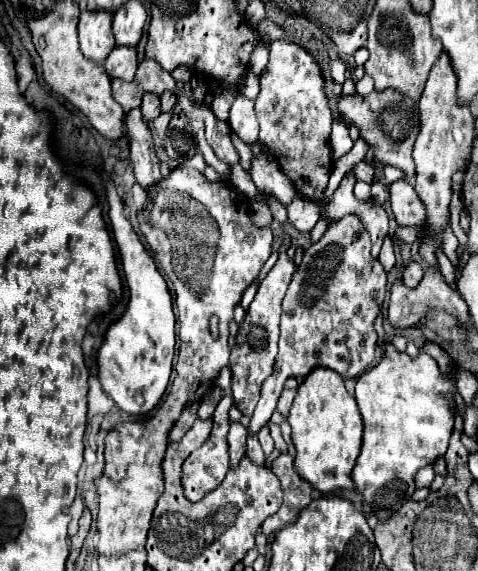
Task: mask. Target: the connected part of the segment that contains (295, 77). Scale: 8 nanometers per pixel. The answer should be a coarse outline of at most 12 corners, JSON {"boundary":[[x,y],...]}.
{"boundary":[[271,42],[255,112],[297,192],[321,200],[331,110],[311,54]]}

